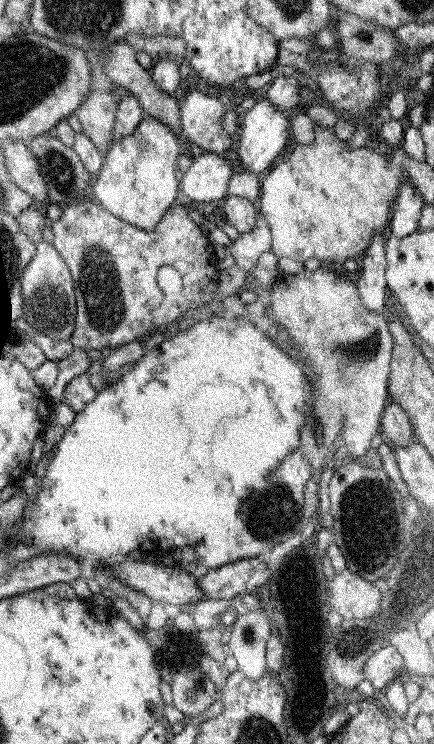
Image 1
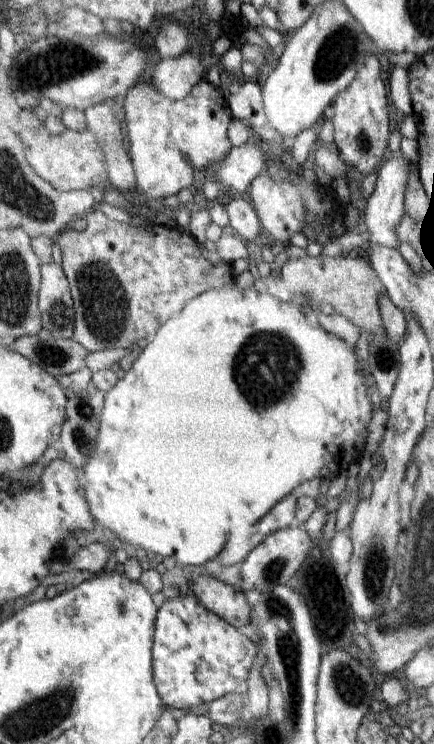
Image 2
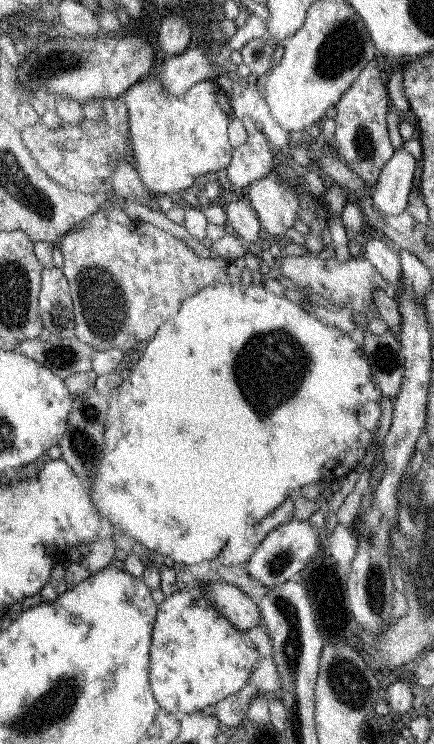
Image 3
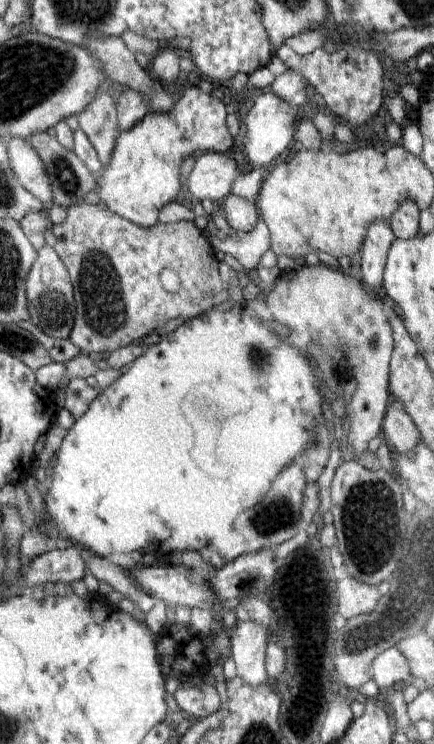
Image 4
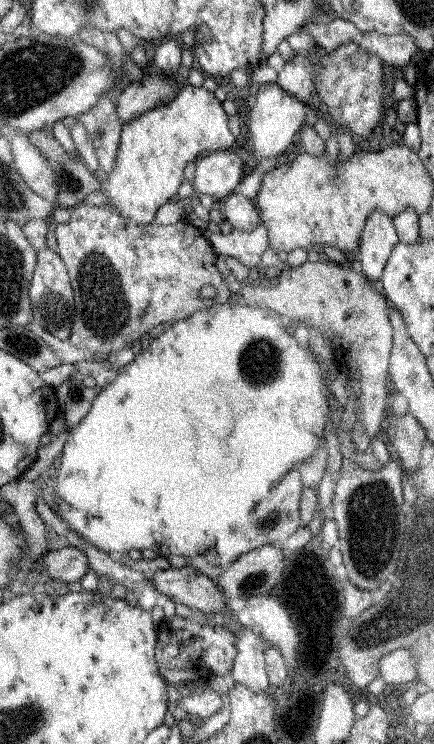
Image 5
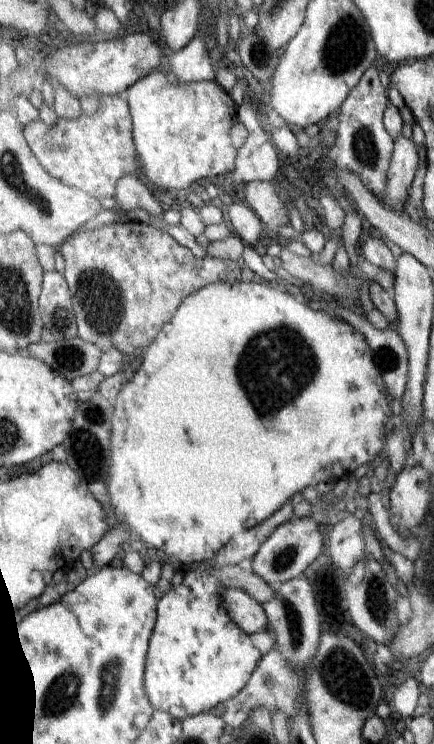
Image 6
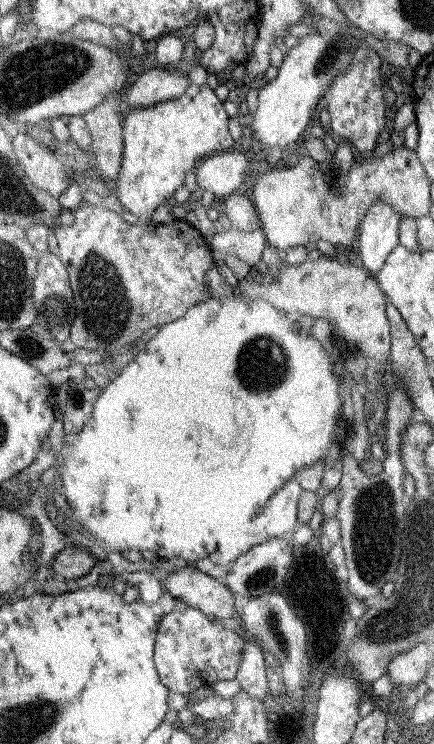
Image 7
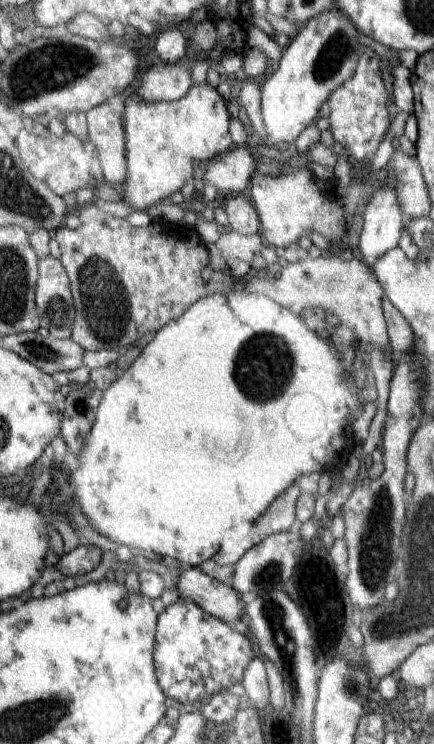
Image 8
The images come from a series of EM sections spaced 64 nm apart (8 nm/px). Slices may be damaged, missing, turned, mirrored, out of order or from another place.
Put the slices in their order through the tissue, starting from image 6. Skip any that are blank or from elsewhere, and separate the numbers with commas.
6, 3, 2, 8, 7, 5, 4, 1

